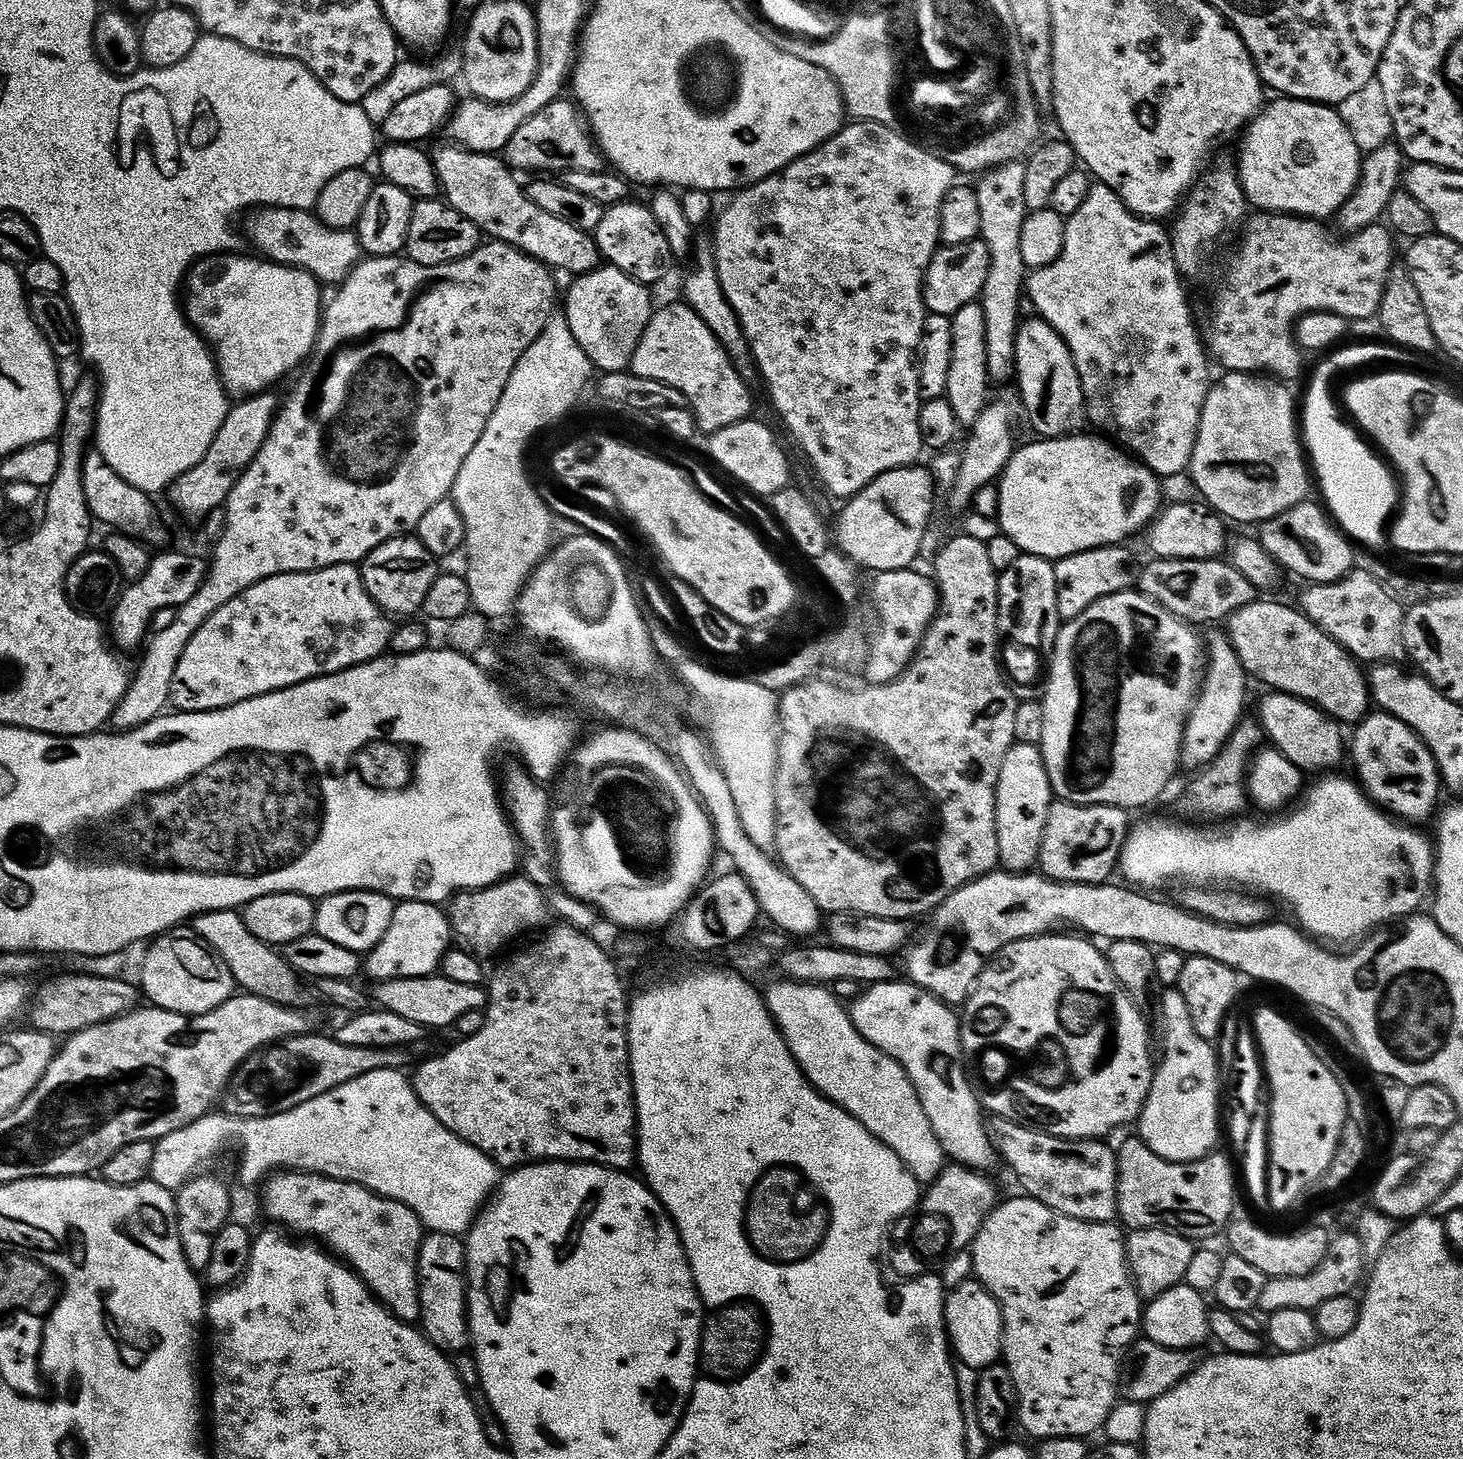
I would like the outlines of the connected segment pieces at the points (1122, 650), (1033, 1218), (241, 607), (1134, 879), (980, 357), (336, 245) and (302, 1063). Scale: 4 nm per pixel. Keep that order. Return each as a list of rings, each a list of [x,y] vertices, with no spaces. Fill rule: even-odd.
[[[1125,590],[1106,594],[1098,602],[1090,602],[1082,614],[1073,620],[1065,620],[1060,625],[1056,640],[1052,643],[1052,655],[1047,657],[1048,681],[1042,684],[1042,738],[1040,753],[1050,778],[1053,797],[1069,800],[1075,804],[1113,804],[1125,810],[1144,808],[1151,800],[1156,800],[1164,792],[1164,787],[1172,780],[1176,767],[1181,767],[1180,742],[1184,738],[1184,726],[1198,691],[1198,669],[1202,664],[1202,640],[1196,637],[1197,629],[1193,625],[1179,620],[1167,612],[1158,602],[1143,596],[1139,590]]]
[[[1017,1194],[1009,1200],[1001,1199],[996,1207],[988,1211],[978,1234],[970,1245],[972,1253],[972,1270],[975,1279],[979,1280],[987,1292],[998,1302],[1000,1313],[1004,1319],[1003,1363],[1010,1370],[1010,1378],[1014,1378],[1016,1387],[1016,1415],[1019,1427],[1025,1428],[1035,1438],[1046,1436],[1078,1436],[1088,1438],[1091,1432],[1099,1433],[1104,1427],[1110,1410],[1118,1403],[1118,1385],[1120,1369],[1124,1357],[1132,1341],[1137,1339],[1142,1328],[1142,1297],[1136,1291],[1136,1283],[1128,1272],[1128,1263],[1124,1257],[1123,1231],[1116,1229],[1112,1222],[1086,1222],[1082,1218],[1070,1218],[1066,1214],[1058,1214],[1058,1210],[1050,1210],[1033,1196]]]
[[[335,564],[325,568],[315,568],[309,572],[287,572],[267,576],[254,582],[234,598],[230,598],[230,602],[218,606],[218,610],[214,610],[214,614],[210,614],[210,618],[206,618],[206,622],[202,622],[202,626],[198,626],[194,634],[190,634],[190,642],[186,642],[186,650],[182,650],[182,658],[178,658],[178,666],[174,666],[174,678],[170,678],[168,704],[177,712],[209,712],[267,692],[276,692],[280,688],[289,688],[295,684],[313,680],[315,676],[328,676],[331,672],[341,672],[355,664],[365,664],[368,660],[375,660],[376,657],[388,652],[393,627],[393,617],[382,611],[374,602],[374,598],[370,598],[356,564]]]
[[[1324,774],[1321,775],[1319,778],[1313,779],[1316,781],[1314,781],[1312,785],[1310,785],[1311,783],[1307,785],[1306,791],[1303,793],[1302,799],[1299,801],[1299,803],[1295,805],[1295,807],[1297,806],[1297,808],[1294,809],[1293,812],[1285,811],[1283,814],[1273,815],[1276,816],[1273,818],[1273,820],[1264,820],[1261,822],[1261,824],[1259,824],[1259,822],[1256,820],[1240,820],[1244,818],[1236,818],[1233,819],[1231,822],[1225,823],[1223,826],[1204,826],[1208,828],[1186,828],[1182,824],[1164,824],[1158,820],[1144,820],[1141,822],[1140,825],[1137,826],[1137,828],[1135,825],[1135,827],[1133,827],[1131,831],[1129,831],[1128,835],[1124,837],[1124,849],[1120,852],[1120,858],[1118,861],[1119,875],[1121,874],[1124,875],[1125,878],[1123,877],[1123,879],[1127,881],[1129,885],[1139,886],[1141,889],[1144,890],[1150,890],[1152,889],[1151,888],[1152,886],[1156,884],[1162,884],[1166,880],[1188,880],[1184,882],[1190,883],[1191,885],[1194,886],[1235,886],[1237,889],[1247,890],[1249,893],[1259,894],[1261,897],[1264,898],[1271,898],[1273,901],[1275,901],[1274,899],[1281,900],[1281,902],[1284,903],[1285,906],[1288,907],[1290,911],[1292,911],[1293,918],[1291,917],[1291,919],[1295,921],[1295,923],[1299,925],[1299,927],[1303,929],[1303,931],[1307,933],[1307,935],[1321,942],[1332,942],[1328,940],[1352,940],[1348,942],[1359,941],[1361,938],[1367,936],[1368,933],[1373,931],[1373,929],[1375,929],[1377,926],[1383,926],[1389,922],[1395,921],[1397,918],[1401,916],[1409,915],[1417,911],[1417,909],[1421,907],[1420,903],[1422,903],[1423,900],[1425,903],[1426,897],[1429,895],[1430,889],[1433,887],[1434,884],[1434,844],[1433,841],[1429,839],[1429,837],[1427,840],[1427,838],[1424,837],[1423,834],[1419,832],[1418,829],[1416,829],[1419,827],[1409,826],[1407,823],[1401,822],[1399,819],[1393,818],[1391,815],[1389,815],[1389,813],[1385,812],[1383,808],[1377,808],[1376,805],[1373,804],[1371,800],[1369,800],[1363,788],[1360,787],[1359,783],[1357,783],[1357,781],[1353,779],[1351,775],[1348,775],[1349,777],[1332,776],[1332,775],[1336,775],[1336,774]]]
[[[978,302],[962,306],[951,317],[950,370],[943,397],[950,402],[950,410],[954,410],[957,425],[967,426],[974,422],[974,418],[978,418],[978,414],[982,414],[990,399],[990,381],[986,366],[986,318]]]
[[[266,204],[257,206],[243,213],[244,232],[242,228],[242,236],[253,244],[255,251],[259,253],[265,260],[273,260],[275,264],[289,264],[295,268],[306,270],[321,285],[331,286],[339,285],[340,281],[345,280],[348,271],[356,265],[362,258],[362,249],[355,231],[347,228],[331,228],[326,226],[316,217],[315,211],[307,208],[287,208],[286,206],[274,206]]]
[[[318,1032],[287,1036],[246,1057],[224,1088],[223,1111],[230,1116],[273,1116],[298,1106],[298,1102],[318,1098],[318,1094],[326,1094],[326,1090],[350,1082],[350,1078],[370,1074],[370,1070],[407,1069],[408,1048],[346,1046],[346,1042],[338,1042],[335,1035],[319,1036]]]

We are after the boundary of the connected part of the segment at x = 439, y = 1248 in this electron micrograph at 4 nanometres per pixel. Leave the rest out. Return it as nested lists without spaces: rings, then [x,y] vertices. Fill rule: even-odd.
[[[445,1232],[421,1235],[416,1263],[419,1327],[428,1341],[445,1354],[460,1354],[468,1343],[468,1279],[464,1276],[464,1240]]]

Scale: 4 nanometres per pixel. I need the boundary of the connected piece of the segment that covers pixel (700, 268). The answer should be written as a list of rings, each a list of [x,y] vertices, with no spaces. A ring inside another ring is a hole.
[[[707,239],[695,241],[695,256],[696,261],[693,262],[692,269],[684,276],[683,303],[690,305],[694,314],[698,314],[698,318],[702,318],[702,322],[706,322],[706,326],[710,326],[710,334],[714,334],[714,338],[718,338],[718,342],[726,350],[730,362],[736,367],[736,373],[743,376],[745,381],[752,382],[752,379],[755,381],[758,373],[756,364],[752,360],[752,351],[746,342],[746,334],[738,322],[738,314],[734,314],[726,294],[722,294],[722,286],[718,282],[716,273],[716,262],[712,259],[712,246]]]

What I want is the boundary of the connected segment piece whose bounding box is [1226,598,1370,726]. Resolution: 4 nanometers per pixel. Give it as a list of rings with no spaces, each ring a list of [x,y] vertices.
[[[1257,598],[1234,610],[1226,627],[1228,641],[1249,677],[1257,676],[1269,689],[1302,698],[1345,725],[1364,719],[1370,708],[1370,693],[1361,665],[1299,607]]]

